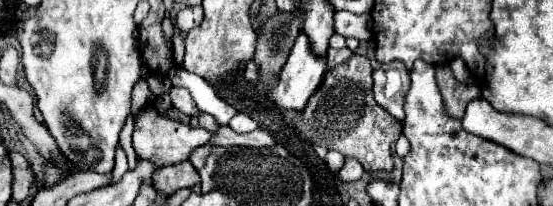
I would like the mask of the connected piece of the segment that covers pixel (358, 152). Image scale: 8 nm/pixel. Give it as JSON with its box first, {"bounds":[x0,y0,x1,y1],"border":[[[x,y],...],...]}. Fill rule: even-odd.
{"bounds":[285,55,401,171],"border":[[[353,55],[345,63],[345,75],[337,73],[337,79],[325,79],[323,89],[311,95],[305,111],[301,115],[287,111],[285,121],[291,123],[297,133],[327,149],[337,149],[345,157],[355,157],[365,167],[365,171],[391,171],[391,143],[401,135],[401,123],[387,115],[373,99],[373,79],[371,65],[365,55]],[[349,65],[349,67],[347,67]]]}

